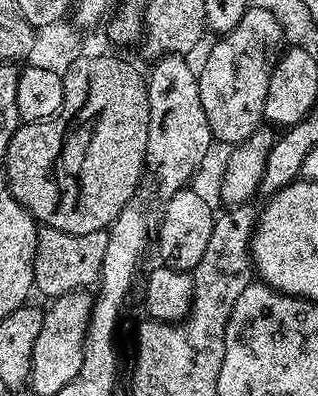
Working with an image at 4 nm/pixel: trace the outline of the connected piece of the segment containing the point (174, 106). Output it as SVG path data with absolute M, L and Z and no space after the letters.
M167 54L155 59L154 69L148 72L148 146L146 168L154 171L154 184L163 201L172 198L180 189L191 183L191 176L212 143L208 118L200 106L198 72L190 69L189 59L178 54Z

